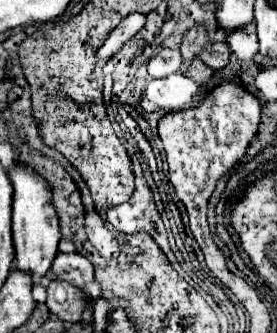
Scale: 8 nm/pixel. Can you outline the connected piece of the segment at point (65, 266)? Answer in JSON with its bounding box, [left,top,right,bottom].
[47,253,93,287]

